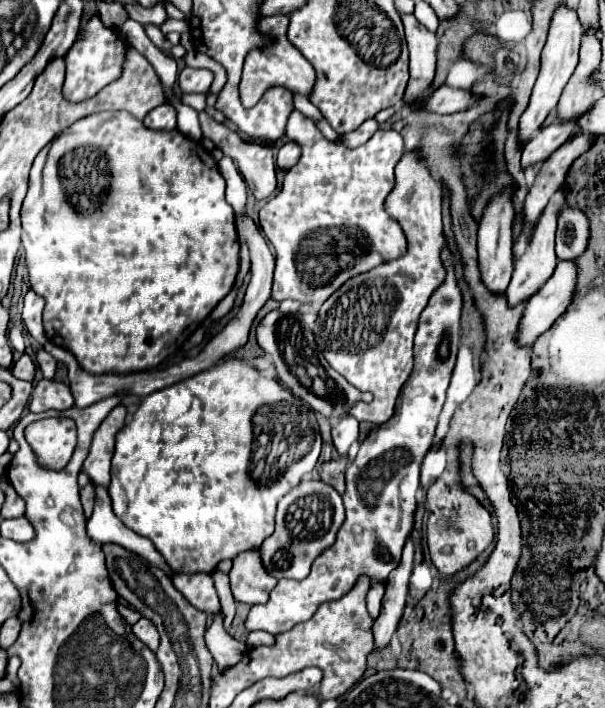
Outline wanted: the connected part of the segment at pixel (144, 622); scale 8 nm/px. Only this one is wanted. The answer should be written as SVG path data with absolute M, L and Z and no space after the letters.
M141 617L141 619L133 625L133 633L135 633L135 637L137 637L139 641L143 641L151 651L157 649L157 645L159 645L159 633L155 631L155 625L153 625L149 619Z

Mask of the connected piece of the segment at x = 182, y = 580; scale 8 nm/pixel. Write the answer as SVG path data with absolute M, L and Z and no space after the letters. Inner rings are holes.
M175 573L175 575L171 575L171 581L175 587L179 587L179 593L187 601L191 601L191 605L195 609L213 617L213 625L223 625L223 617L219 617L221 605L219 605L219 597L215 593L215 585L213 585L211 575Z

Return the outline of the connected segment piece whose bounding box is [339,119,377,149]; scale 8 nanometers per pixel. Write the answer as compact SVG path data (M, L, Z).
M367 119L367 121L365 121L361 127L357 127L355 131L339 135L339 143L345 145L347 149L349 149L349 147L355 149L355 147L363 145L367 139L371 139L371 135L373 135L375 131L377 131L377 121L375 121L375 119Z

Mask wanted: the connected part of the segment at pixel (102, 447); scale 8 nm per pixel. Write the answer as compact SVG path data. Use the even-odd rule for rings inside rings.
M117 405L97 427L93 435L93 443L89 447L87 459L83 463L83 471L95 483L103 483L107 487L109 471L111 471L111 451L115 447L115 435L125 423L125 407Z

